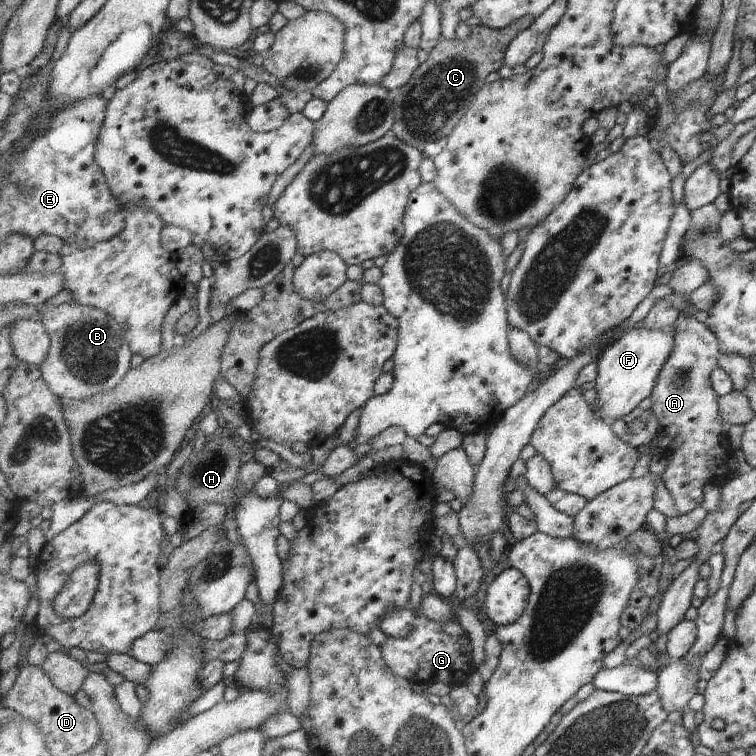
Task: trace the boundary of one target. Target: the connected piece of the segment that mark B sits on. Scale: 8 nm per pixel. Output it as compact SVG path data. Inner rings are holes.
M73 302L39 306L42 323L51 337L51 348L41 364L45 382L61 398L89 401L101 393L117 389L132 369L133 353L122 326L104 310Z

